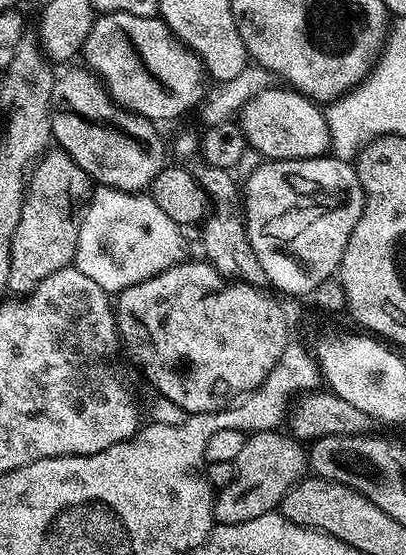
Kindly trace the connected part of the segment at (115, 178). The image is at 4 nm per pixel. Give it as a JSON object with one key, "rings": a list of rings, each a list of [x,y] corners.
{"rings":[[[83,70],[68,71],[53,82],[52,138],[99,186],[143,192],[166,165],[157,124],[121,107],[91,70]]]}

